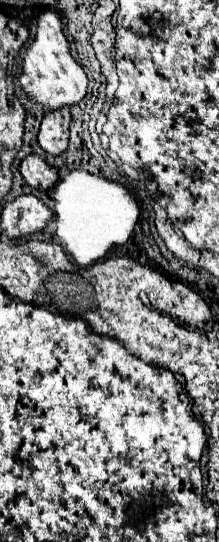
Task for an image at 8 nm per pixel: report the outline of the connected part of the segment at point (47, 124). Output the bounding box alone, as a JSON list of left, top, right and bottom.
[39,108,71,156]

